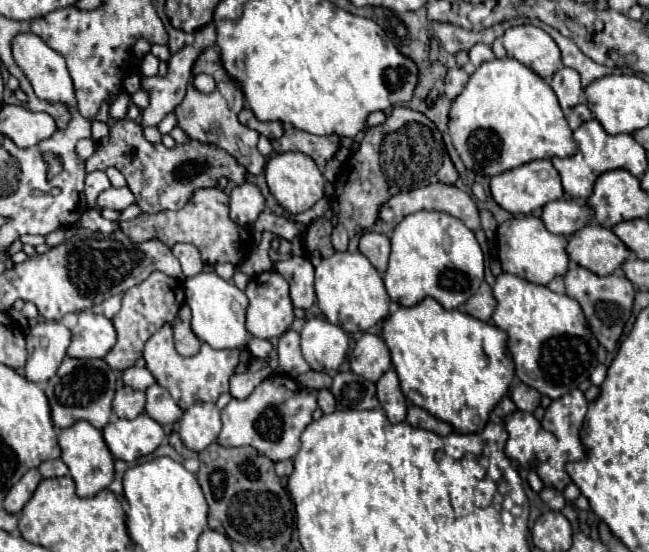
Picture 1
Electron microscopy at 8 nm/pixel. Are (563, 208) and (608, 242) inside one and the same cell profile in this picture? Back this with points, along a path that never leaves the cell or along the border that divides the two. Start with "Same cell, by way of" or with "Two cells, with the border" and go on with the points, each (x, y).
Two cells, with the border (568, 238), (576, 233), (576, 231), (580, 231), (586, 225), (593, 223)

